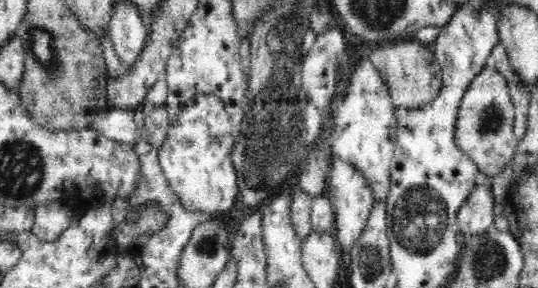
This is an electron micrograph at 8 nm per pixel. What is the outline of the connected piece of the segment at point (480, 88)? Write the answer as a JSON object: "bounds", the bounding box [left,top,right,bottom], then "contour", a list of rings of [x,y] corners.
{"bounds":[455,62,519,177],"contour":[[[490,62],[471,81],[464,94],[455,128],[455,143],[478,166],[482,177],[494,177],[514,158],[519,141],[514,135],[515,117],[507,81]]]}

